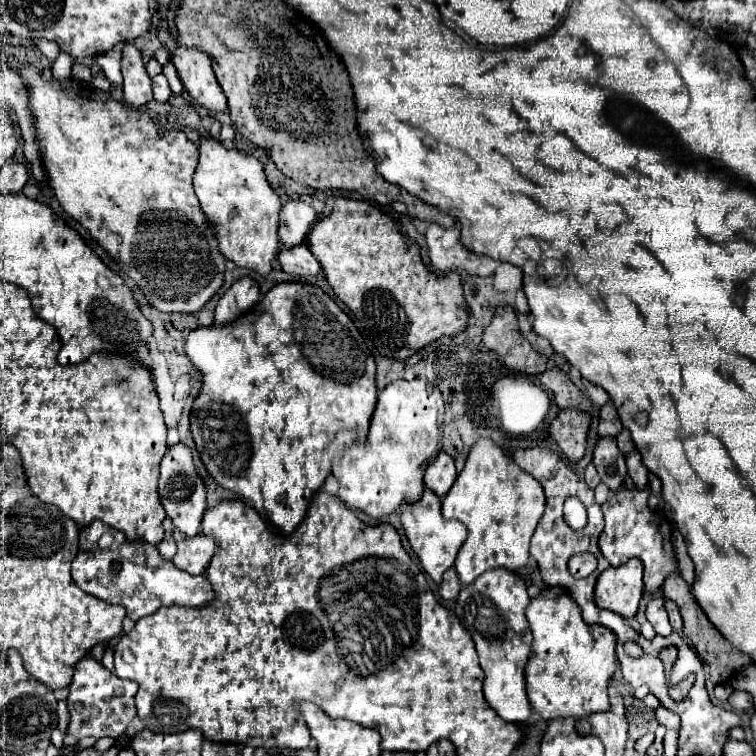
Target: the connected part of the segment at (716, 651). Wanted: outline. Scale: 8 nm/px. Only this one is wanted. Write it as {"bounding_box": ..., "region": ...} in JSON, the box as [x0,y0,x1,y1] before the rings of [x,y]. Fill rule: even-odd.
{"bounding_box":[663,573,751,685],"region":[[[671,573],[665,583],[663,583],[663,597],[665,599],[671,599],[677,603],[679,611],[681,611],[681,617],[683,617],[683,633],[687,637],[687,641],[691,643],[693,651],[707,663],[707,669],[709,669],[709,677],[715,685],[723,685],[731,679],[733,673],[737,673],[741,667],[747,667],[751,663],[751,659],[743,653],[739,653],[733,645],[729,645],[729,641],[715,629],[715,625],[705,617],[705,613],[699,609],[699,605],[695,603],[693,595],[691,595],[691,589],[689,585],[685,583],[685,579],[679,575],[679,573]]]}

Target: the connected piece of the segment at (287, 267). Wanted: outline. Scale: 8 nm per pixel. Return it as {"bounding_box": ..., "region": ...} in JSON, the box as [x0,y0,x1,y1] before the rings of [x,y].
{"bounding_box":[279,243,321,277],"region":[[[301,243],[301,247],[293,249],[281,249],[279,253],[279,265],[285,273],[293,277],[309,277],[309,275],[319,275],[321,273],[321,263],[313,257],[309,247]]]}

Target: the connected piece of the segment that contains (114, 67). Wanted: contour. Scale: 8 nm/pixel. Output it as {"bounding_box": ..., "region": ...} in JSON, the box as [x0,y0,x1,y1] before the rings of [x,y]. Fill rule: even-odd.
{"bounding_box":[97,43,123,87],"region":[[[123,43],[115,45],[111,51],[107,51],[107,53],[103,53],[103,55],[99,55],[99,57],[97,57],[99,67],[103,69],[105,77],[107,77],[115,87],[119,87],[119,83],[121,83],[121,71],[119,71],[119,63],[121,63],[121,49],[123,49]]]}

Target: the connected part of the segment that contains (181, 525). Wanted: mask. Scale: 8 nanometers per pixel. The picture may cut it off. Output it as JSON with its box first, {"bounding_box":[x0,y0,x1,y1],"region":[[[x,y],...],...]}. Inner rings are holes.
{"bounding_box":[159,443,207,537],"region":[[[177,443],[173,447],[167,449],[167,453],[161,459],[161,477],[159,477],[159,497],[163,503],[163,509],[167,513],[167,517],[171,517],[173,525],[193,537],[199,533],[199,525],[205,513],[205,497],[207,497],[207,489],[203,485],[203,479],[199,477],[195,465],[193,465],[193,457],[191,457],[191,449],[183,443]]]}

